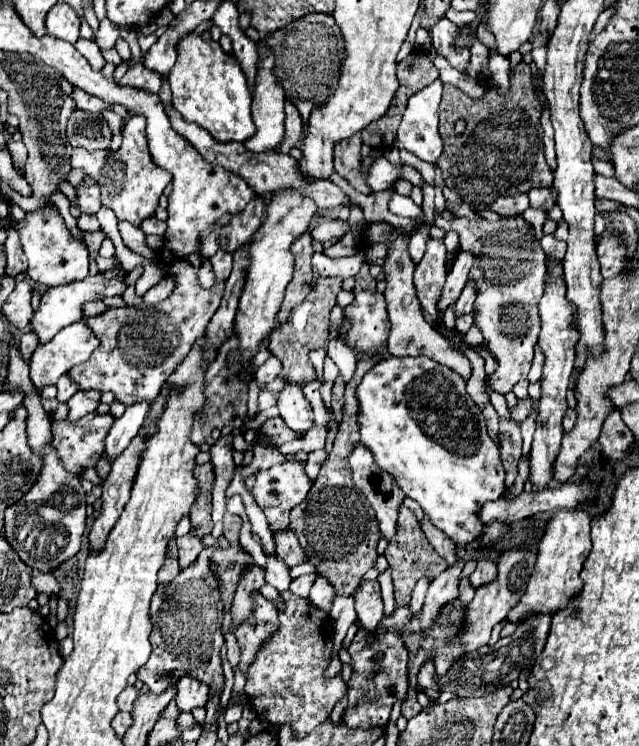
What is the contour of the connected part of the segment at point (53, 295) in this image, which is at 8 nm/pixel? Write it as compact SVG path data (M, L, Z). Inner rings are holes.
M116 265L112 269L98 271L96 275L88 275L82 281L72 281L72 283L62 285L62 287L50 287L42 295L38 309L34 311L34 315L30 319L32 331L38 335L38 343L48 343L60 329L64 329L66 325L72 325L74 321L80 321L84 317L82 311L84 311L86 303L98 301L98 299L104 299L104 297L122 295L126 291L126 283L124 283L126 275L128 275L128 271L122 265Z

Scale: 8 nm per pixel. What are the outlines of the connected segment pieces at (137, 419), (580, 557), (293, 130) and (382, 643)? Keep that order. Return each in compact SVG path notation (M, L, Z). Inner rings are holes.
M138 401L138 403L132 403L126 407L124 415L118 417L106 437L106 457L108 459L116 459L122 451L124 451L124 445L128 445L134 435L140 431L144 419L146 419L146 413L148 413L150 405L146 401Z
M586 509L580 511L560 511L554 519L548 521L546 533L538 545L538 557L534 565L534 573L528 579L526 591L518 605L508 613L510 623L522 623L530 615L554 615L560 609L570 605L570 599L580 595L584 583L580 579L582 563L586 561L592 549L590 541L590 513Z
M286 101L286 125L284 127L286 127L286 135L284 135L284 143L280 145L280 153L288 153L294 145L300 145L300 137L304 137L302 117L292 101Z
M396 607L396 613L392 617L384 617L378 625L378 641L368 645L364 637L368 635L366 629L360 629L354 637L348 653L352 657L354 673L348 681L348 709L342 715L342 721L352 729L370 729L370 727L384 727L390 719L392 705L396 701L402 701L408 693L408 651L404 649L402 637L396 633L398 627L404 627L410 623L410 609L408 607Z

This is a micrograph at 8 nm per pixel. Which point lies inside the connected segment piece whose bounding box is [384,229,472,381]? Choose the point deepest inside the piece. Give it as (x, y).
(409, 335)

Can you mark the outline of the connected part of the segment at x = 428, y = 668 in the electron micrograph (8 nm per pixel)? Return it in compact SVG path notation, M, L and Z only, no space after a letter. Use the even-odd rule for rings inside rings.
M426 659L420 667L418 673L418 683L420 687L432 687L432 659Z

